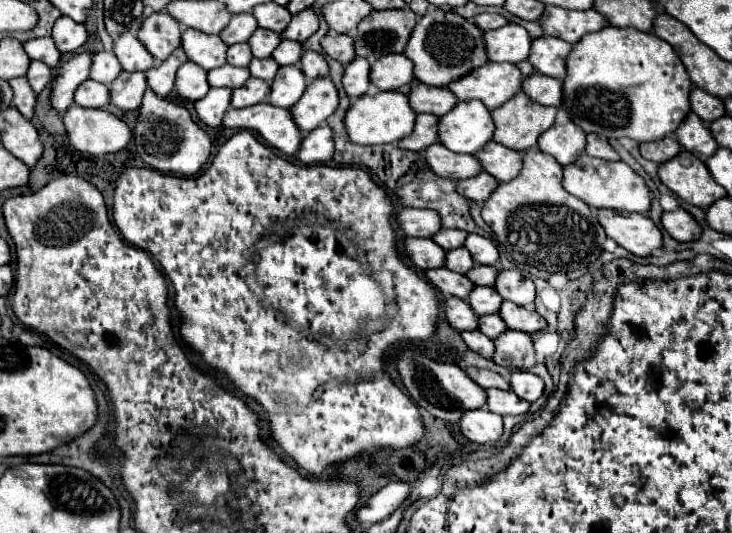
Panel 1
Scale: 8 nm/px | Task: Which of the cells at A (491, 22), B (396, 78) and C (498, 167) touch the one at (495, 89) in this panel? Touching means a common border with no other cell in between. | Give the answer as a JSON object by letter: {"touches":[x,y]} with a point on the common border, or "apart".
{"A":"apart","B":"apart","C":"apart"}

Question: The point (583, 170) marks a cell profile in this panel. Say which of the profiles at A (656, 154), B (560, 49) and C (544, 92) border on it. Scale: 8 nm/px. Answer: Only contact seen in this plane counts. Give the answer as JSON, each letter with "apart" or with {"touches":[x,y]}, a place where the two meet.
{"A":"apart","B":"apart","C":"apart"}

